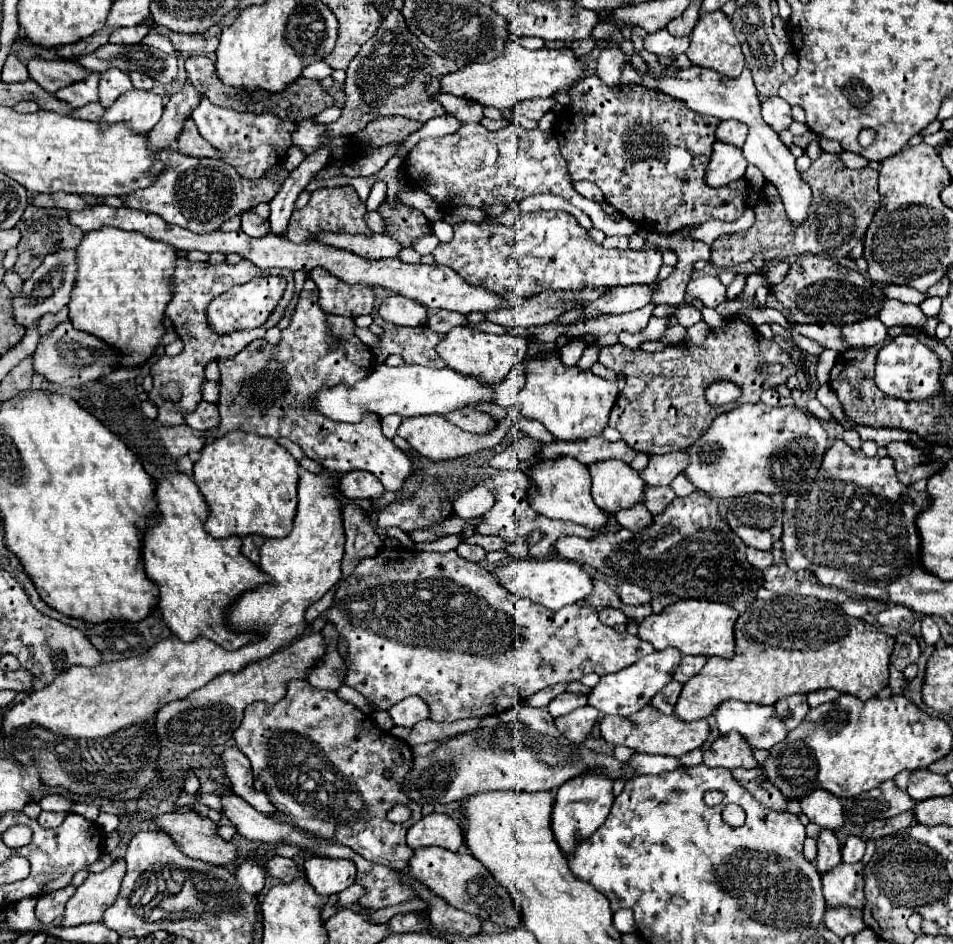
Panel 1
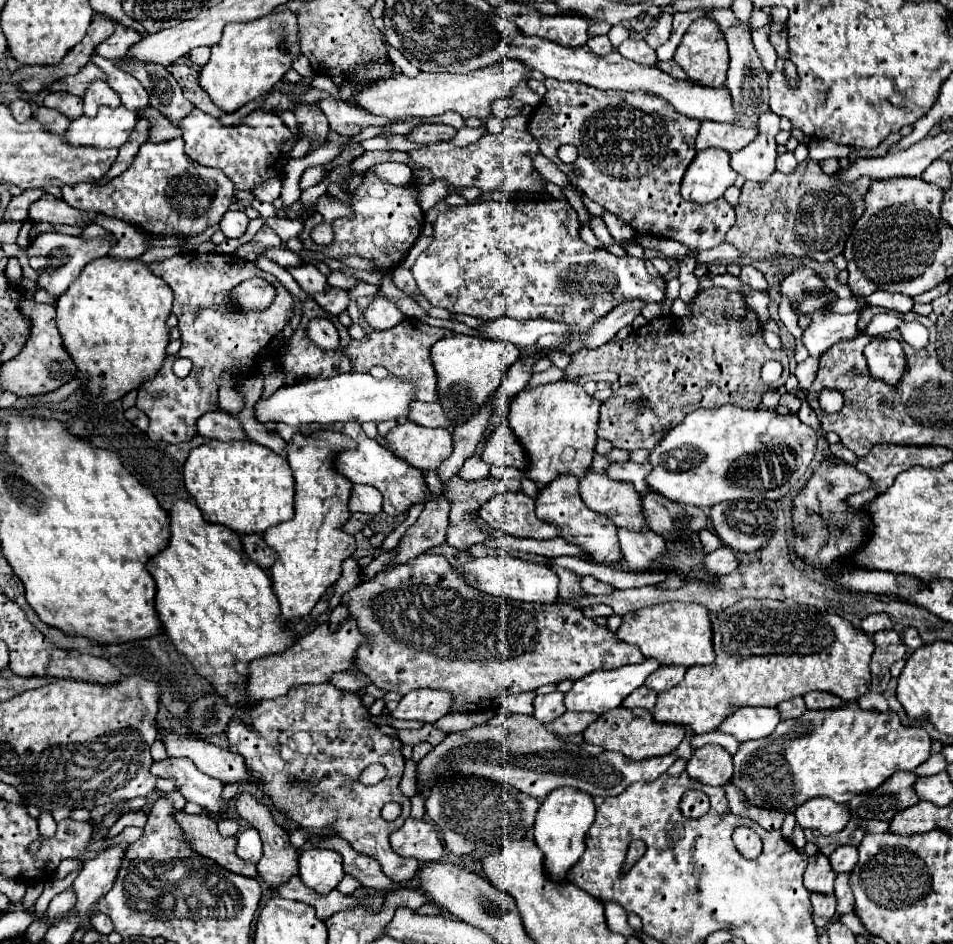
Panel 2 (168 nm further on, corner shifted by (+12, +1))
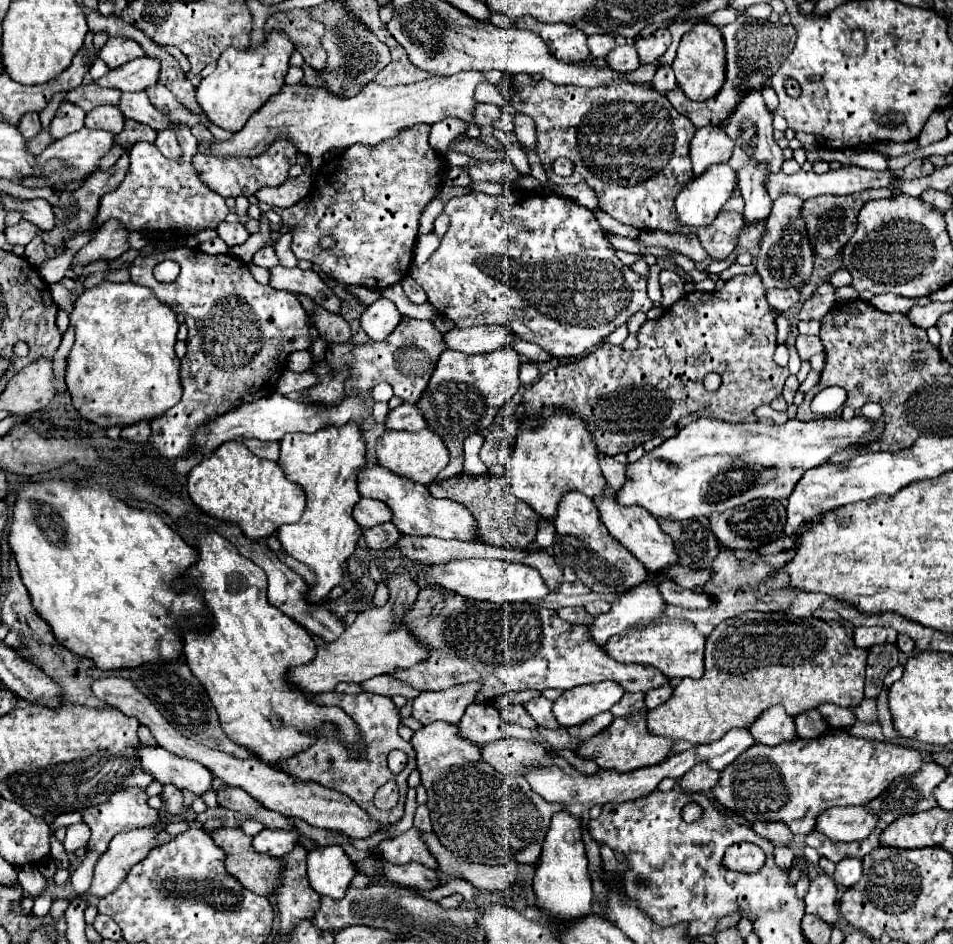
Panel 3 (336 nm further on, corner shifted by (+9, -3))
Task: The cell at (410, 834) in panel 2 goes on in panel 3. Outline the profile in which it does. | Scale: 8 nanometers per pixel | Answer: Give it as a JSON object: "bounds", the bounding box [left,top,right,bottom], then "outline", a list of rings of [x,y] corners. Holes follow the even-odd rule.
{"bounds":[372,827,438,869],"outline":[[[412,827],[410,831],[394,837],[394,839],[384,839],[380,845],[372,849],[372,855],[384,861],[392,861],[394,865],[404,865],[404,863],[422,863],[430,869],[438,869],[436,859],[430,855],[428,847],[424,845],[420,831]]]}

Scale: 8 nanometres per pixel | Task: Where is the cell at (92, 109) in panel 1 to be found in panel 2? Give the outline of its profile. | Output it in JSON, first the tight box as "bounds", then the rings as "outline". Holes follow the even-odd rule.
{"bounds":[35,107,73,135],"outline":[[[41,107],[41,109],[35,113],[35,117],[37,117],[47,129],[51,129],[53,133],[59,133],[59,135],[63,135],[63,133],[69,129],[71,121],[73,121],[71,117],[59,113],[59,111],[55,111],[55,109],[47,109],[47,107]]]}

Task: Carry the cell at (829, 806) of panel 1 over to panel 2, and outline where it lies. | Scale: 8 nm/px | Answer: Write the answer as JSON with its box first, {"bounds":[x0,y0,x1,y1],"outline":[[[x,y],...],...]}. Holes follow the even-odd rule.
{"bounds":[795,797,849,835],"outline":[[[817,797],[799,805],[795,809],[795,817],[803,829],[813,827],[819,829],[821,835],[833,835],[847,825],[849,809],[847,805],[839,805],[825,797]]]}

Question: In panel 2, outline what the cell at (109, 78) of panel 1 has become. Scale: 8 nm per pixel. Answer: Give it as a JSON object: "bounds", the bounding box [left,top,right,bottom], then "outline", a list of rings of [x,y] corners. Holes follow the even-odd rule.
{"bounds":[83,79,121,117],"outline":[[[97,79],[89,85],[89,89],[85,91],[83,97],[83,113],[93,117],[99,109],[99,105],[109,105],[109,107],[117,107],[121,103],[117,91],[111,89],[111,85],[103,79]]]}

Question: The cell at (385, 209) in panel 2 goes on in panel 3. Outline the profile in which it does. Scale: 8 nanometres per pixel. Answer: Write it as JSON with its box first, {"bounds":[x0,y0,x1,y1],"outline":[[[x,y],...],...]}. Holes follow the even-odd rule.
{"bounds":[272,125,446,289],"outline":[[[416,125],[372,149],[350,147],[318,167],[310,199],[286,209],[272,207],[292,229],[294,255],[320,265],[340,285],[386,289],[400,283],[412,263],[420,215],[446,175],[446,159],[428,145],[428,135],[428,125]],[[324,235],[336,241],[332,249],[320,247]]]}

